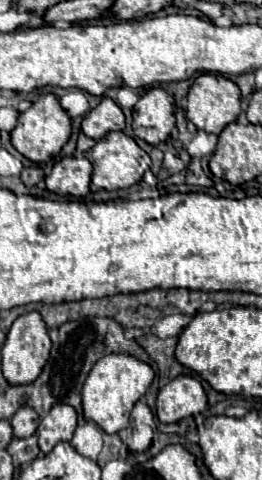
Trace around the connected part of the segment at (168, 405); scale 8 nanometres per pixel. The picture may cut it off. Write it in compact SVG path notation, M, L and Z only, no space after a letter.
M178 376L168 382L156 400L156 416L164 424L178 422L186 416L196 416L208 406L201 382L192 376Z

